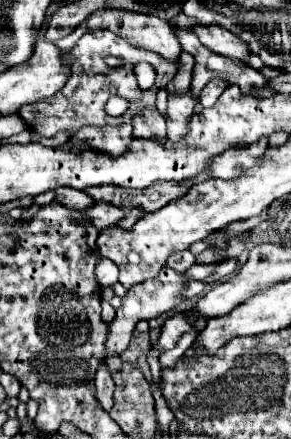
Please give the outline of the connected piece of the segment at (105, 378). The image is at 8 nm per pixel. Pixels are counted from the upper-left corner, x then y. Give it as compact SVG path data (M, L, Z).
M100 364L96 372L96 398L100 400L104 410L112 408L112 394L114 394L114 380L106 364Z

